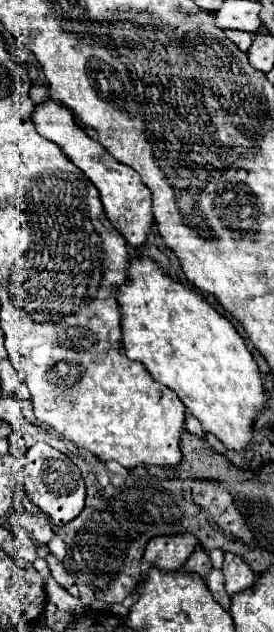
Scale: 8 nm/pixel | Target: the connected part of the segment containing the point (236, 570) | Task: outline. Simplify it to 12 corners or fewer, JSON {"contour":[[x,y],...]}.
{"contour":[[224,554],[226,592],[230,596],[256,582],[244,558]]}

